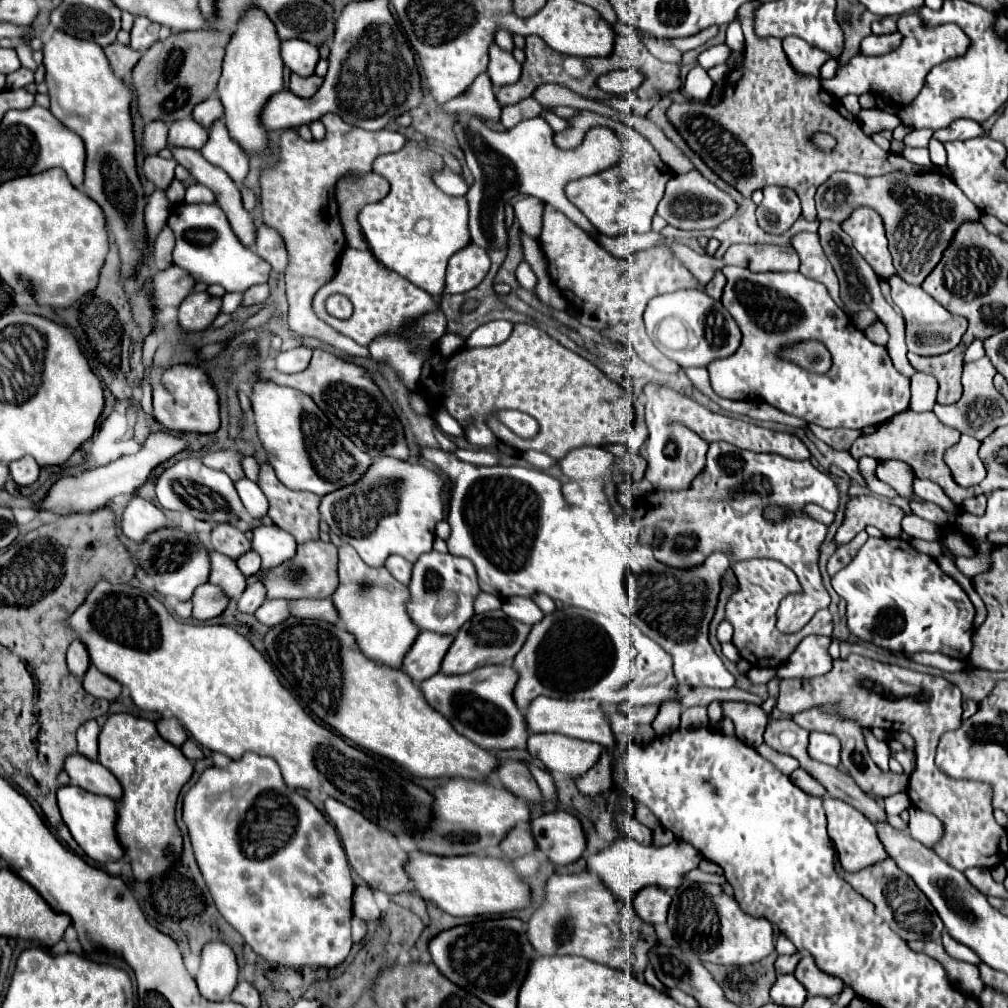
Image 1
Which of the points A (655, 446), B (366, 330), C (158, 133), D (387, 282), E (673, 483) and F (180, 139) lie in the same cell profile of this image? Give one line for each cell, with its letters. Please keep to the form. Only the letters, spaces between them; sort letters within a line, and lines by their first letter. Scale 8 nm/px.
A E
B D
C
F

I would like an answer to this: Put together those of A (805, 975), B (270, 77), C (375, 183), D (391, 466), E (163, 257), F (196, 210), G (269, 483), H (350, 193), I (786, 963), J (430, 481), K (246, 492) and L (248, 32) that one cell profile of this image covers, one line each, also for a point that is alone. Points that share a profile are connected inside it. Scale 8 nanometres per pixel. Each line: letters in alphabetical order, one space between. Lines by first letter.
A
B L
C H
D J
E
F
G
I
K

